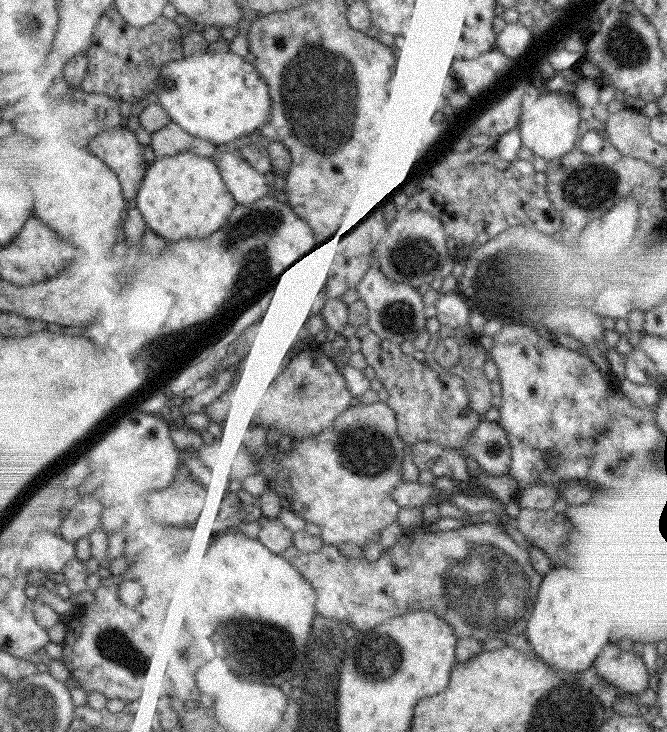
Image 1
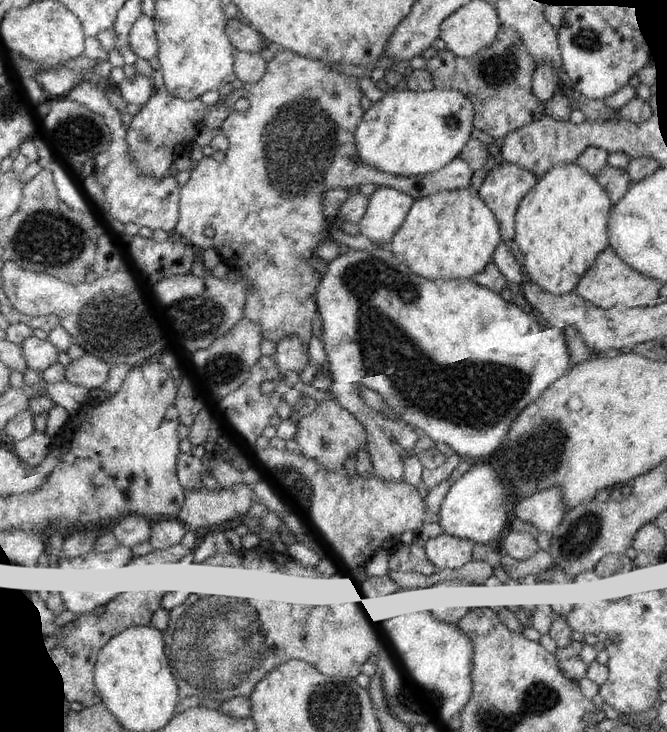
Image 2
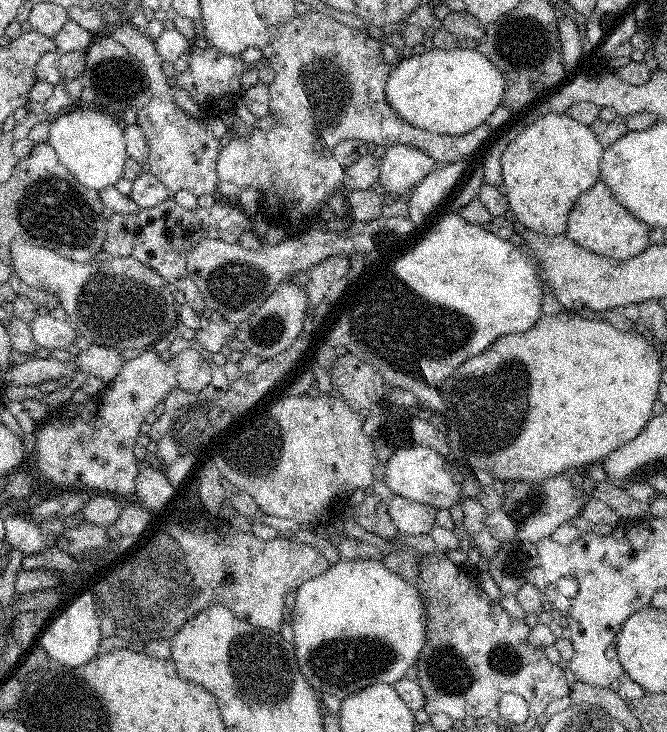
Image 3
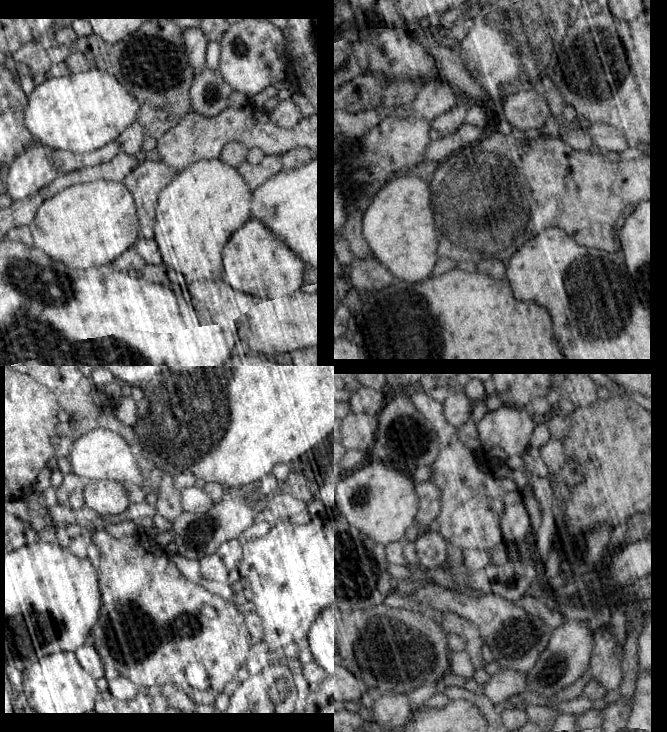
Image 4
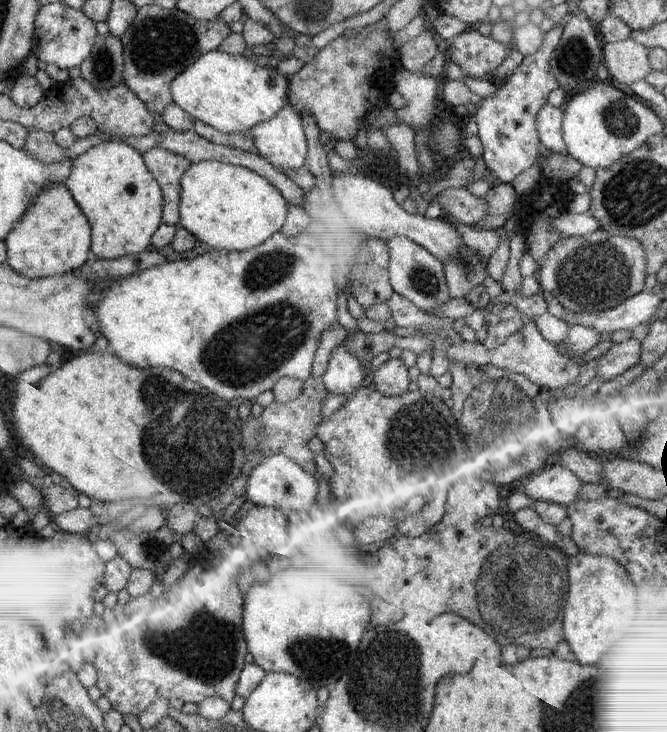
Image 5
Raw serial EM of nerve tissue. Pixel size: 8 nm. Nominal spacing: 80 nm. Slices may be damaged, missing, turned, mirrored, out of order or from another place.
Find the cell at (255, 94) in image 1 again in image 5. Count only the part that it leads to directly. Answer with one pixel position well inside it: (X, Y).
(227, 94)

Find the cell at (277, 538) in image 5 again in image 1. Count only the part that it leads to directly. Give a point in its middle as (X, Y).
(181, 503)

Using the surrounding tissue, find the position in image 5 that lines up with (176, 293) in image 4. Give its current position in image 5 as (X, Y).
(139, 275)

